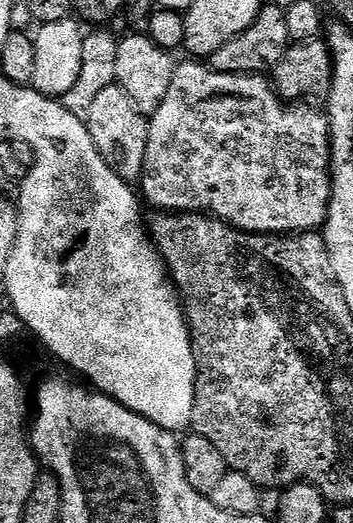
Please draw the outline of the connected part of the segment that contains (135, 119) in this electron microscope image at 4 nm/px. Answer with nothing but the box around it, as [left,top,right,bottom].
[86,84,148,183]

